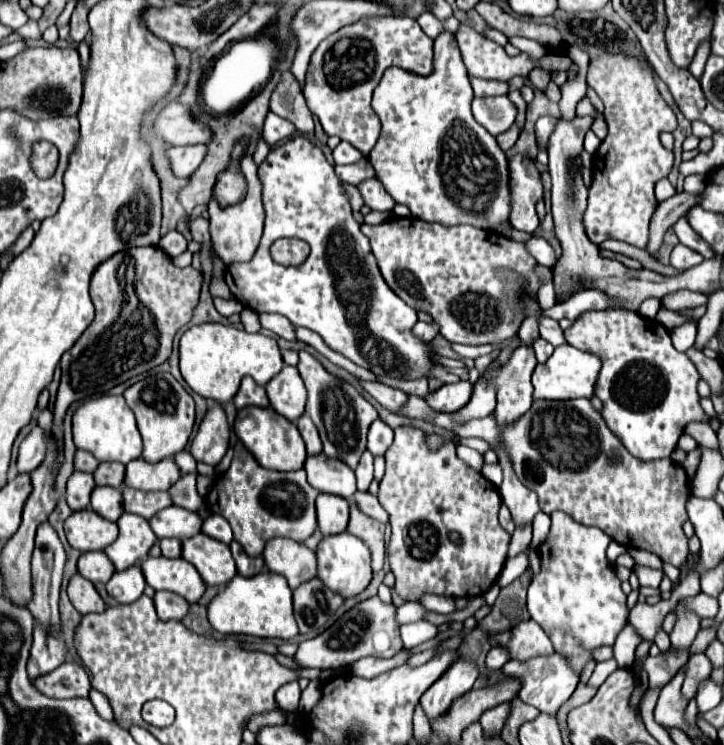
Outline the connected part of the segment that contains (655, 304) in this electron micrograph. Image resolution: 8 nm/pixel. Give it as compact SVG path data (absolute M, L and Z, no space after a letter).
M645 299L645 301L641 303L641 307L639 307L639 315L641 315L641 317L655 319L655 315L657 315L659 307L661 307L659 299Z

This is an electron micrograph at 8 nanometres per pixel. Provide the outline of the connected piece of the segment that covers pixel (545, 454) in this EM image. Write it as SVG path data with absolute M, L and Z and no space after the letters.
M571 399L571 401L533 401L531 409L521 415L511 425L497 423L493 413L483 419L473 421L455 421L451 413L435 411L433 417L427 419L429 423L443 427L447 431L453 431L457 437L479 437L489 443L493 451L505 451L509 453L509 459L513 463L513 469L517 473L517 479L533 489L539 495L539 505L543 513L553 511L565 511L575 521L583 525L593 525L605 531L611 539L625 547L633 549L645 549L661 557L661 561L681 567L687 561L689 545L687 537L683 533L683 523L687 521L685 511L685 499L691 493L689 477L683 471L683 467L671 459L655 459L655 461L639 461L635 459L621 441L609 431L607 423L603 421L601 413L597 413L589 399Z

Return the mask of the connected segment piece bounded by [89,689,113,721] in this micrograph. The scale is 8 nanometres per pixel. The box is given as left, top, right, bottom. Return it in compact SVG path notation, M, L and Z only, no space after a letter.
M91 689L89 697L91 697L97 713L101 713L101 717L105 717L105 719L111 721L111 719L113 719L113 709L111 709L111 705L109 705L109 699L107 699L101 691L97 691L97 689Z

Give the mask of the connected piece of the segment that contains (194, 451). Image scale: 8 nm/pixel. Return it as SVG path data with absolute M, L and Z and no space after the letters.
M213 405L191 443L191 455L207 465L217 465L229 447L229 425L221 405Z

